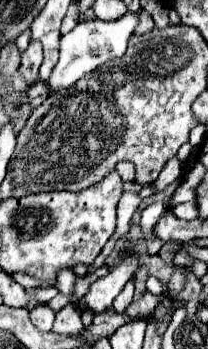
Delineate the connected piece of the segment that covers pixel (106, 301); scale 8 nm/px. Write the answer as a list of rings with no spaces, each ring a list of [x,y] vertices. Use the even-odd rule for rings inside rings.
[[[137,259],[125,261],[119,267],[111,269],[107,277],[97,279],[83,297],[73,301],[73,307],[79,311],[79,315],[83,315],[85,311],[91,311],[93,315],[109,311],[113,305],[113,299],[121,293],[125,283],[133,277],[137,265],[139,265]]]

